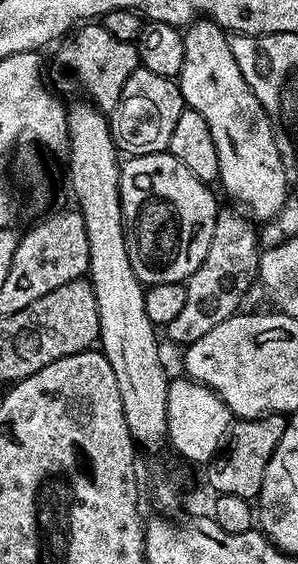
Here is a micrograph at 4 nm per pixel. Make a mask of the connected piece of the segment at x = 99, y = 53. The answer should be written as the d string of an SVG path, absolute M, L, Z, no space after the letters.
M100 22L81 23L71 33L70 39L72 44L59 45L61 48L56 52L56 65L50 68L51 75L53 72L57 82L68 88L77 84L101 112L111 113L122 94L122 86L126 86L126 78L130 78L130 74L140 67L140 55L136 53L135 43L114 38L114 34L110 34L110 30L106 30Z

